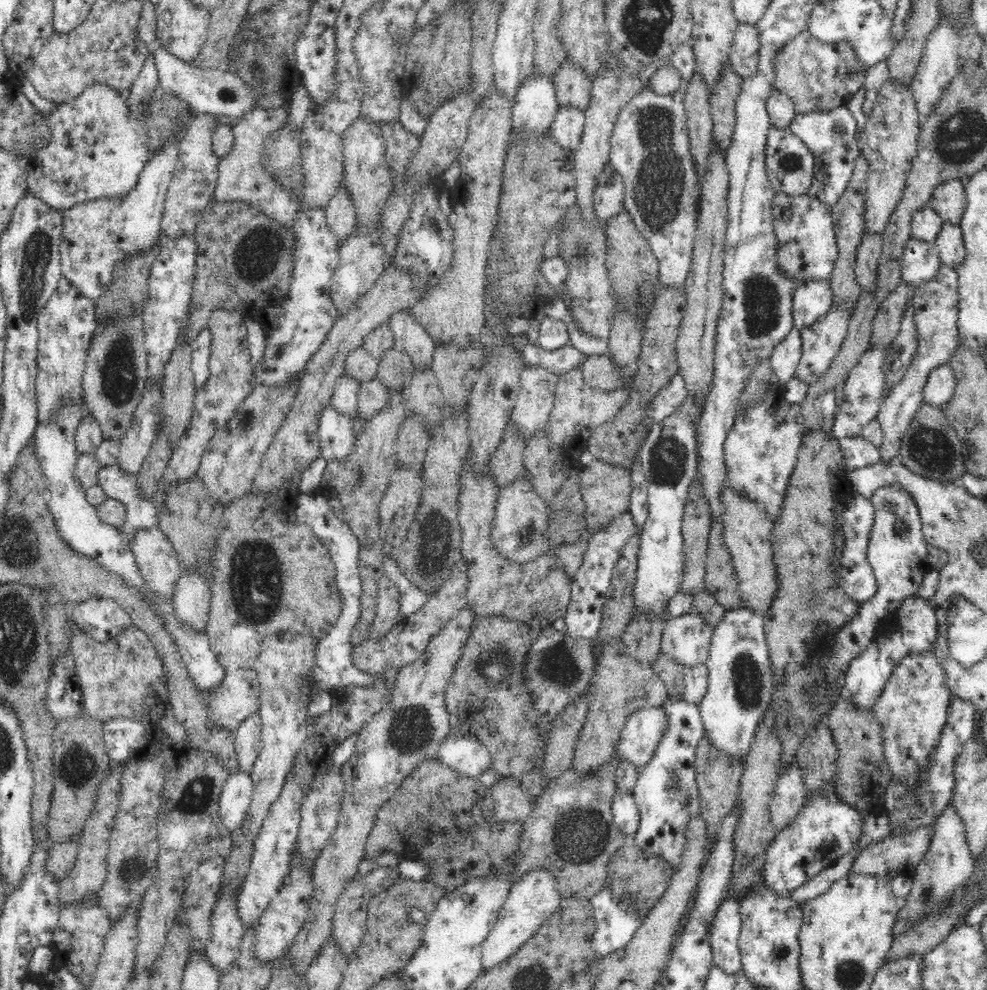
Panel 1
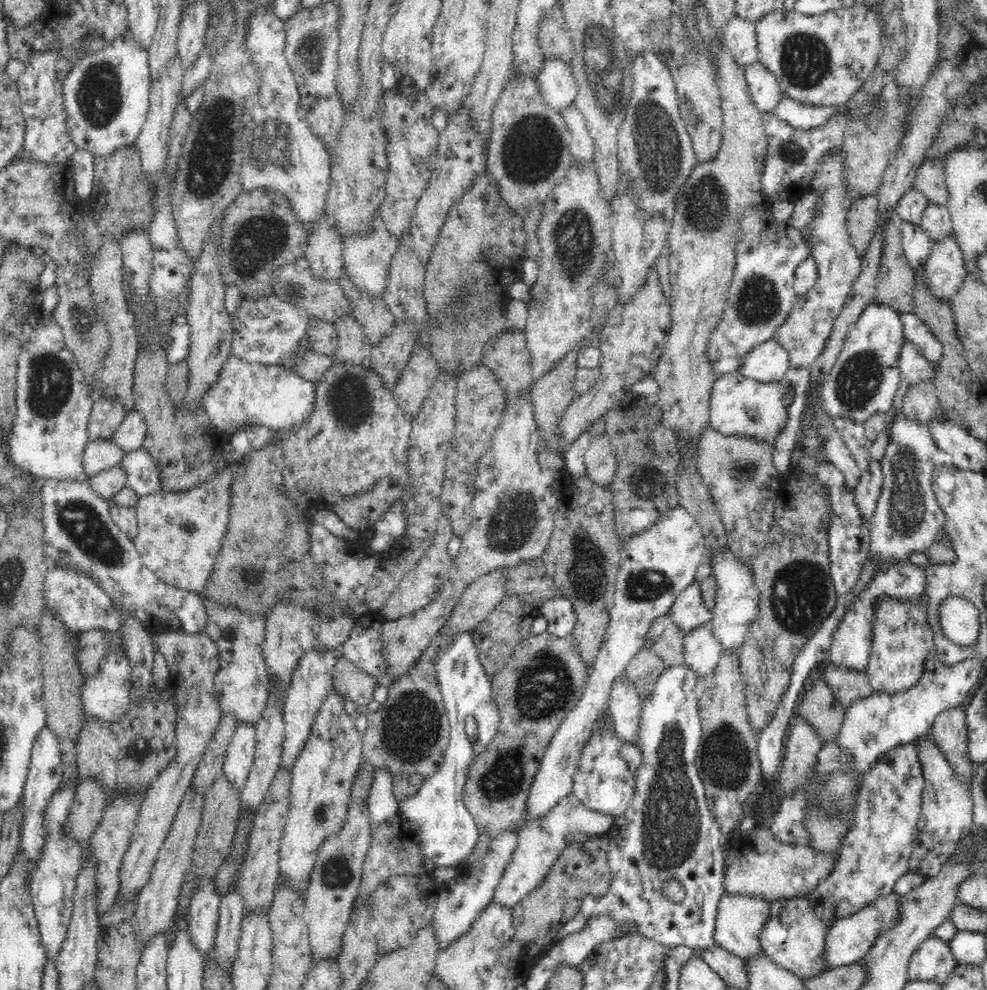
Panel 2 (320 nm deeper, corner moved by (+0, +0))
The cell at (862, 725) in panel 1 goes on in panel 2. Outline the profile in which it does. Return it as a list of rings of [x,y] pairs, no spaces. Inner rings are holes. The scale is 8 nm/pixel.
[[[829,661],[822,667],[822,672],[824,680],[830,685],[834,697],[840,701],[844,710],[854,700],[870,696],[873,691],[866,671],[856,671]]]

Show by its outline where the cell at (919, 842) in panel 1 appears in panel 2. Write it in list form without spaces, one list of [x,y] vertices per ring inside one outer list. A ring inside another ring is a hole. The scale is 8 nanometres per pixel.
[[[760,824],[750,831],[746,837],[737,837],[733,833],[729,841],[732,848],[728,850],[725,860],[726,867],[723,880],[725,892],[732,895],[760,897],[768,902],[776,899],[804,897],[830,874],[831,868],[838,864],[838,858],[840,858],[839,853],[816,853],[808,845],[792,846],[791,844],[784,844],[772,835],[769,827]]]

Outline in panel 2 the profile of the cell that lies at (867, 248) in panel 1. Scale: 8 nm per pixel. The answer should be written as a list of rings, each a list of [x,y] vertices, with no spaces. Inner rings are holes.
[[[866,196],[853,200],[847,212],[846,228],[849,240],[861,258],[868,252],[878,232],[878,197]]]

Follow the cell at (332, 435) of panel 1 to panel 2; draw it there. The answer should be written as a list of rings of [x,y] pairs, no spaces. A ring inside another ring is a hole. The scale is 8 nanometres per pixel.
[[[232,353],[231,357],[224,361],[223,366],[226,368],[220,372],[218,384],[212,386],[205,397],[201,398],[203,409],[208,413],[213,426],[221,436],[242,424],[262,425],[279,431],[299,428],[314,410],[315,384],[287,370],[282,364],[262,365],[256,362],[246,362]]]

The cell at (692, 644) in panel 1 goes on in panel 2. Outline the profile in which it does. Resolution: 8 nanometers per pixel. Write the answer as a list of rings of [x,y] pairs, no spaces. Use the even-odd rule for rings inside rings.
[[[696,580],[690,584],[676,597],[673,607],[669,610],[674,623],[685,633],[713,617],[711,610],[704,604],[700,584],[701,582]]]

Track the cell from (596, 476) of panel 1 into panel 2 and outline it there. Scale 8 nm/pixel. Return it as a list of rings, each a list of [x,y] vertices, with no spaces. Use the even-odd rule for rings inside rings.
[[[594,435],[585,454],[586,474],[593,483],[610,486],[617,469],[617,458],[609,436]]]

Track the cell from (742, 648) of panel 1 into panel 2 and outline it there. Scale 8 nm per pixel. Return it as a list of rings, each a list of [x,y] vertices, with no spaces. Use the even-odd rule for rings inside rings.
[[[726,547],[711,558],[711,570],[717,580],[718,592],[716,604],[711,610],[713,617],[712,631],[714,639],[722,643],[721,649],[726,653],[739,656],[741,646],[746,640],[749,626],[759,613],[759,590],[753,579],[753,571],[746,562],[738,561],[733,552]]]

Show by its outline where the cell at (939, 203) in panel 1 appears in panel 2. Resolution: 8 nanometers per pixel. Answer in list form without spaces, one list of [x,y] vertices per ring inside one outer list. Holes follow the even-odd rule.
[[[924,159],[914,177],[913,188],[926,195],[930,203],[946,205],[949,192],[945,181],[945,162],[942,159]]]

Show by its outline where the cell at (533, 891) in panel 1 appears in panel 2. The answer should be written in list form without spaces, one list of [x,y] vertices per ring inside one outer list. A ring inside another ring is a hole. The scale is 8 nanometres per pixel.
[[[573,794],[558,800],[543,817],[531,820],[518,831],[517,845],[510,864],[504,869],[500,884],[494,893],[494,900],[513,909],[514,905],[528,896],[538,886],[550,868],[554,868],[558,856],[568,845],[566,840],[572,832],[586,832],[590,835],[606,833],[610,830],[615,817],[588,808]]]

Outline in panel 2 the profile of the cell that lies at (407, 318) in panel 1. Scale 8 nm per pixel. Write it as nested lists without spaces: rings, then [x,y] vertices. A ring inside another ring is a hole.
[[[379,210],[372,217],[369,226],[371,226],[372,234],[368,234],[368,236],[354,234],[354,236],[346,237],[346,240],[343,240],[343,260],[353,284],[358,289],[362,289],[365,294],[382,300],[384,288],[387,288],[390,264],[398,250],[398,239],[386,228],[386,223],[382,220]]]

